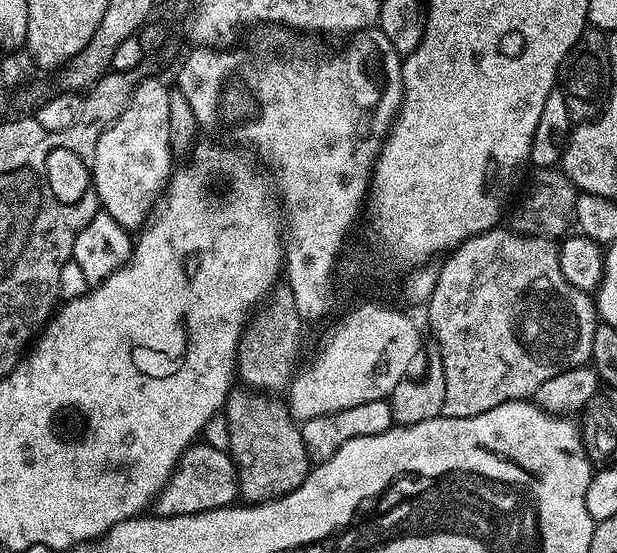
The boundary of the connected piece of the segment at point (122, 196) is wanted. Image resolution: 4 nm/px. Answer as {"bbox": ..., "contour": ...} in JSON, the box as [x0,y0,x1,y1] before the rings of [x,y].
{"bbox":[90,79,174,229],"contour":[[[141,79],[127,110],[104,129],[90,152],[92,187],[96,189],[101,209],[124,228],[139,229],[157,207],[165,183],[174,170],[172,159],[169,85],[160,80]]]}

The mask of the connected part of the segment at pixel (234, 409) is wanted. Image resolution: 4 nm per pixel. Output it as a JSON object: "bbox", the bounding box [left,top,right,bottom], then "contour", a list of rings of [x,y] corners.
{"bbox":[222,386,310,504],"contour":[[[236,386],[228,393],[222,416],[228,419],[226,448],[236,464],[241,501],[261,504],[285,496],[307,478],[310,461],[302,442],[300,424],[291,415],[283,399],[245,386]]]}

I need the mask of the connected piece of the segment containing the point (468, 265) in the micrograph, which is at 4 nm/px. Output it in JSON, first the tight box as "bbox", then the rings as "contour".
{"bbox":[426,226,598,418],"contour":[[[504,226],[491,228],[477,236],[464,240],[447,253],[444,265],[439,265],[436,274],[436,285],[432,296],[426,302],[428,308],[428,324],[436,335],[438,355],[444,367],[446,378],[446,402],[442,402],[442,413],[450,418],[470,418],[474,414],[482,414],[486,410],[494,410],[502,402],[510,400],[522,400],[535,397],[538,386],[542,382],[550,382],[562,370],[567,368],[579,368],[587,365],[592,358],[594,346],[594,330],[598,323],[596,306],[593,297],[587,292],[578,290],[578,286],[570,286],[560,269],[560,250],[551,239],[536,236],[521,236]]]}

